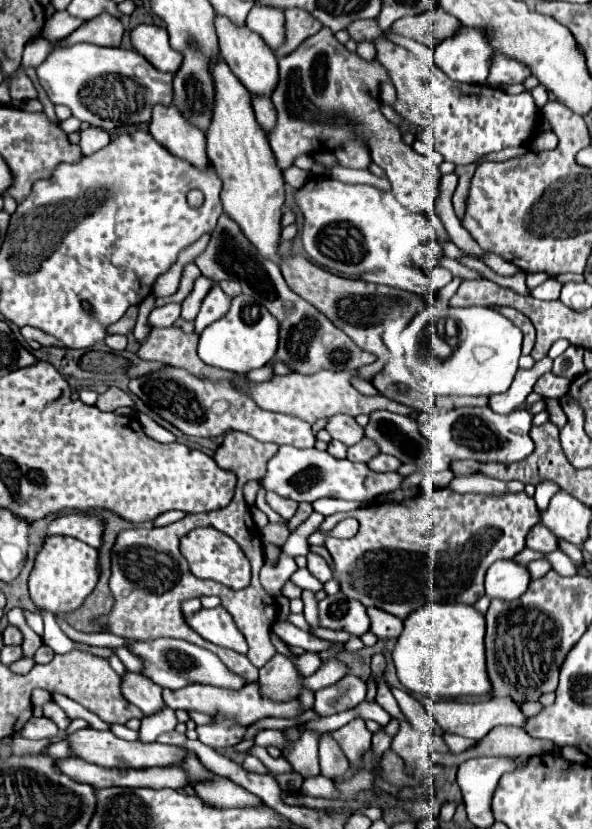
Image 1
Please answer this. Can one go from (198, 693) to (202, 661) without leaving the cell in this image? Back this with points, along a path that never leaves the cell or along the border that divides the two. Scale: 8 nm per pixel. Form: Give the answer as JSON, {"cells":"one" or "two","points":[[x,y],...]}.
{"cells":"two","points":[[163,688],[176,690],[183,689],[194,683],[201,683],[216,686],[218,689],[236,690],[244,688],[247,684]]}

